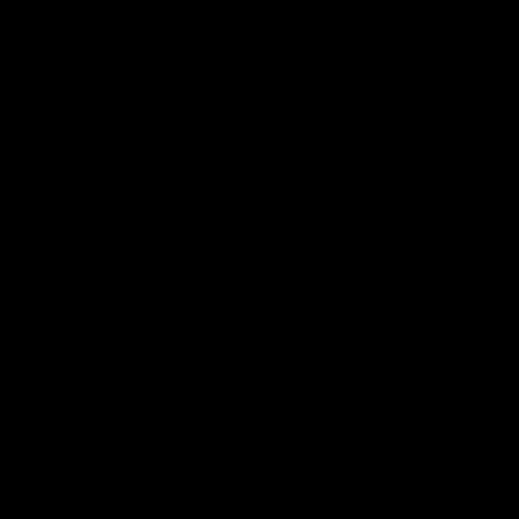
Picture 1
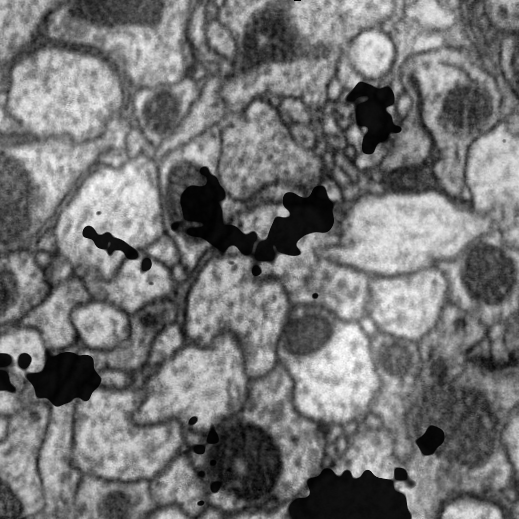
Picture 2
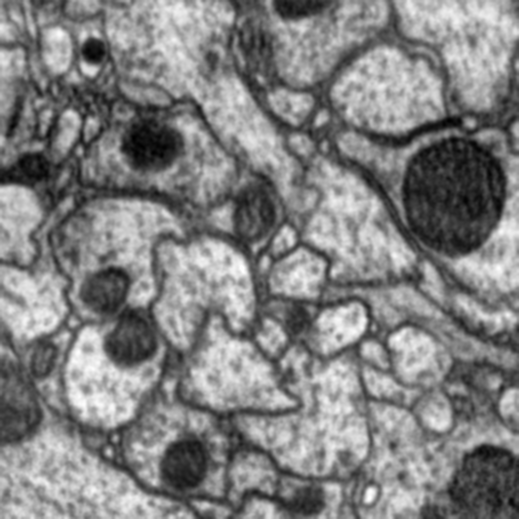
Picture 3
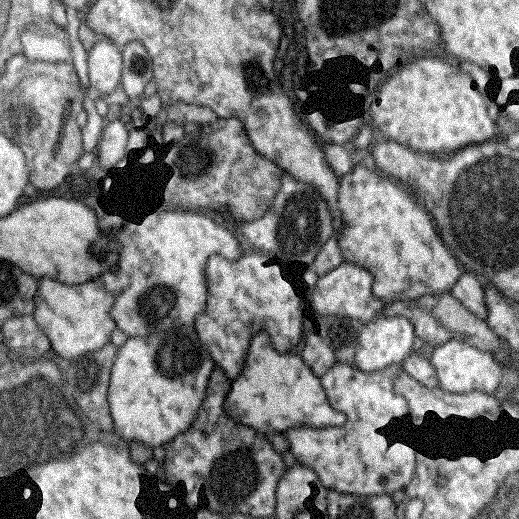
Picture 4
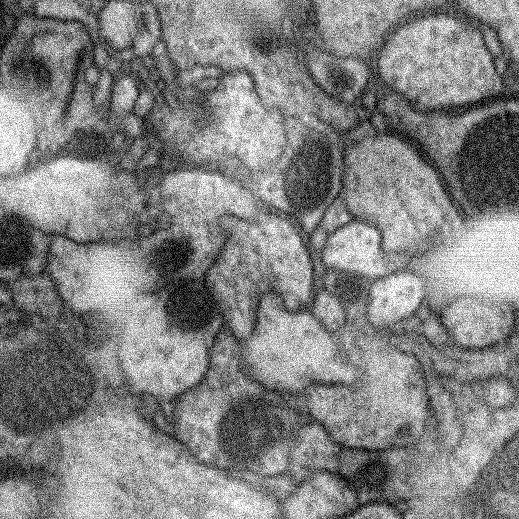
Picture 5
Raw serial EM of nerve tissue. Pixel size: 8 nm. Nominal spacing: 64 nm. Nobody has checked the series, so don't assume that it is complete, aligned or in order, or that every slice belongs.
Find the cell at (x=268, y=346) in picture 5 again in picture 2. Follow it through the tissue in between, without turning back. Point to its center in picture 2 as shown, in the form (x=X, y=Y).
(x=197, y=387)

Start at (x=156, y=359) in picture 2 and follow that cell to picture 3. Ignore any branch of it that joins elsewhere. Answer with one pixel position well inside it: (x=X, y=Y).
(x=273, y=339)

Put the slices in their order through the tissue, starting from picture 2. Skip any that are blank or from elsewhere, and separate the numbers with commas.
2, 5, 4, 3

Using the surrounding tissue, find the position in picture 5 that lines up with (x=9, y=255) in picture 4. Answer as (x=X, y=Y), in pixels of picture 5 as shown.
(x=17, y=211)

